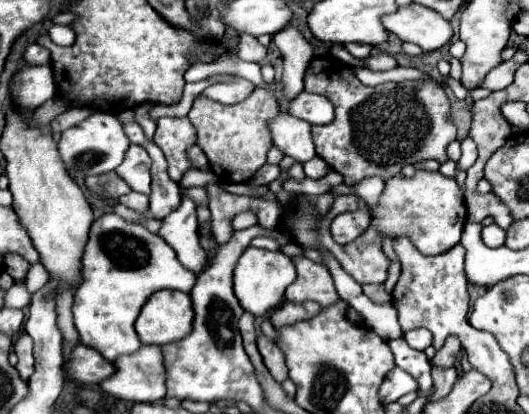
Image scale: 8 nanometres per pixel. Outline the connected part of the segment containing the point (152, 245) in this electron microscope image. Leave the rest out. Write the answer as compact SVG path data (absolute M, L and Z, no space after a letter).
M106 213L92 223L82 267L84 283L74 293L72 305L74 327L78 341L86 347L94 347L108 361L140 349L142 343L134 331L134 321L154 291L180 289L188 293L196 281L196 275L180 265L176 253L172 253L170 245L164 245L162 237L114 213Z

